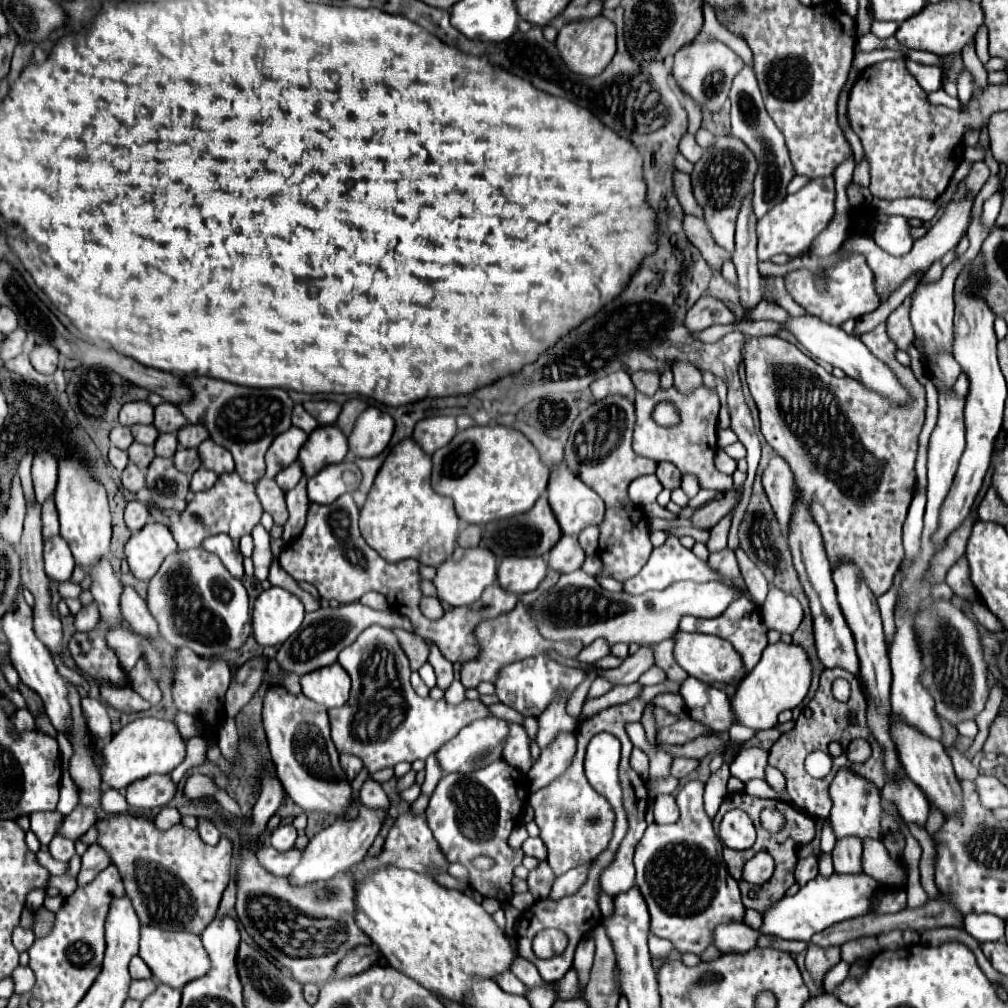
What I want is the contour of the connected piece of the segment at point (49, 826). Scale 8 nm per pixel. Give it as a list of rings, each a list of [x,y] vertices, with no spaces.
[[[43,811],[43,813],[35,813],[35,815],[29,815],[31,819],[31,831],[37,835],[42,845],[48,845],[50,840],[54,837],[59,823],[61,823],[61,815],[57,811]]]

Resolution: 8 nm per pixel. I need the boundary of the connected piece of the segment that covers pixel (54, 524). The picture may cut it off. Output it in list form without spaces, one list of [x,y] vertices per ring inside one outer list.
[[[51,499],[41,507],[41,521],[43,521],[43,541],[53,539],[55,535],[59,535],[57,509],[55,509],[55,503]]]

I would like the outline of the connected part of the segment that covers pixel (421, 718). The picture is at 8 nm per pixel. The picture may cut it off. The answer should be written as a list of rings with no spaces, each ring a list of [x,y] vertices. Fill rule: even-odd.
[[[371,625],[367,627],[355,643],[345,647],[339,653],[339,665],[349,673],[353,687],[351,687],[351,697],[347,705],[341,709],[331,709],[329,711],[329,721],[331,721],[331,739],[337,747],[337,751],[347,751],[357,755],[363,765],[369,769],[369,773],[385,769],[385,767],[395,767],[399,761],[413,763],[415,759],[427,759],[429,755],[437,753],[443,743],[447,743],[451,737],[455,737],[465,725],[473,723],[475,719],[485,719],[493,717],[489,707],[485,703],[469,701],[463,699],[459,705],[447,703],[445,699],[431,699],[431,697],[419,697],[409,681],[411,669],[409,669],[409,659],[405,651],[401,649],[395,633],[391,629],[385,629],[381,625]]]

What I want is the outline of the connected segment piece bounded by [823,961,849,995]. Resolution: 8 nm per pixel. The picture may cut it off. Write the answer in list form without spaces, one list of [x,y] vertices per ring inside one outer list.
[[[839,961],[839,963],[827,973],[827,977],[825,977],[825,981],[823,981],[825,993],[831,993],[831,995],[833,995],[835,987],[837,987],[839,983],[843,983],[843,979],[847,979],[847,971],[849,971],[849,965],[847,965],[845,961]]]

